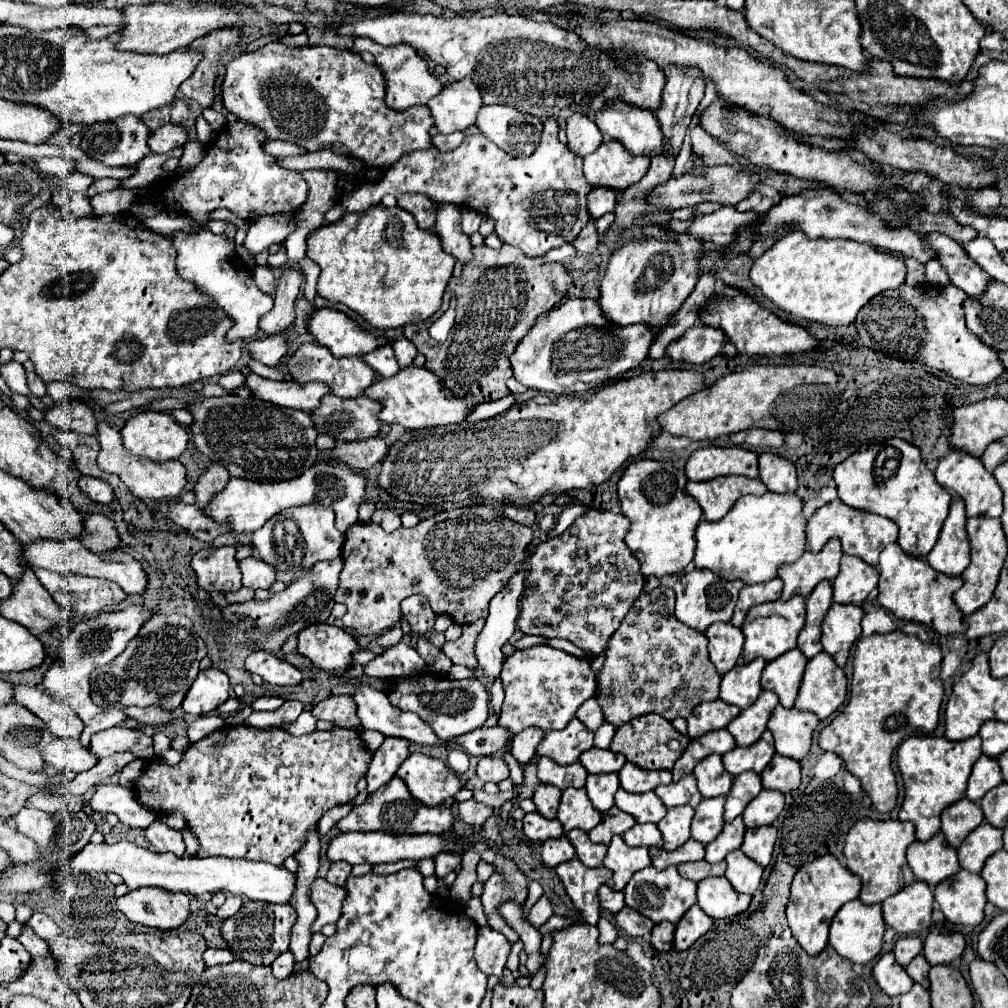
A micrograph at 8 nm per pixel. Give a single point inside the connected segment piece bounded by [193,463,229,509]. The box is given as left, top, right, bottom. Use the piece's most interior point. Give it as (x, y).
(215, 478)

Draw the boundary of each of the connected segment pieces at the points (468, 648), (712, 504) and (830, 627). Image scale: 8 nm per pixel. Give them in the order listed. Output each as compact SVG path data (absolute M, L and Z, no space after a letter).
M483 619L483 621L475 621L475 623L471 623L471 625L465 625L461 639L457 639L457 641L453 641L453 643L445 643L445 645L443 645L443 653L445 653L455 665L465 665L465 667L471 669L471 671L477 671L479 663L475 661L475 639L477 639L477 635L481 633L483 625L485 625L485 619Z
M741 475L715 477L715 479L709 479L709 481L687 481L687 493L701 505L703 517L707 521L719 521L731 509L733 501L737 501L739 497L743 497L747 493L751 493L751 495L763 495L765 491L767 491L767 487L763 485L763 481L741 477Z
M833 603L823 621L823 649L833 657L839 667L845 667L849 651L861 635L863 609L857 605Z

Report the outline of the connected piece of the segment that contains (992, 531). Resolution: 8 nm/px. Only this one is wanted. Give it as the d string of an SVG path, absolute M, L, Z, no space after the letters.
M987 517L967 519L967 535L971 543L971 565L961 575L963 587L953 595L953 601L965 615L971 615L989 601L989 597L997 587L999 571L1007 557L1007 537L999 525L999 519L987 519Z

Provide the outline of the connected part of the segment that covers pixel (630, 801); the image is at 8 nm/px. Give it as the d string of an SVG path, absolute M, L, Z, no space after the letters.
M619 789L615 793L615 805L621 811L633 815L637 823L659 823L667 813L667 807L653 791L633 795L633 793L627 793L625 789Z

